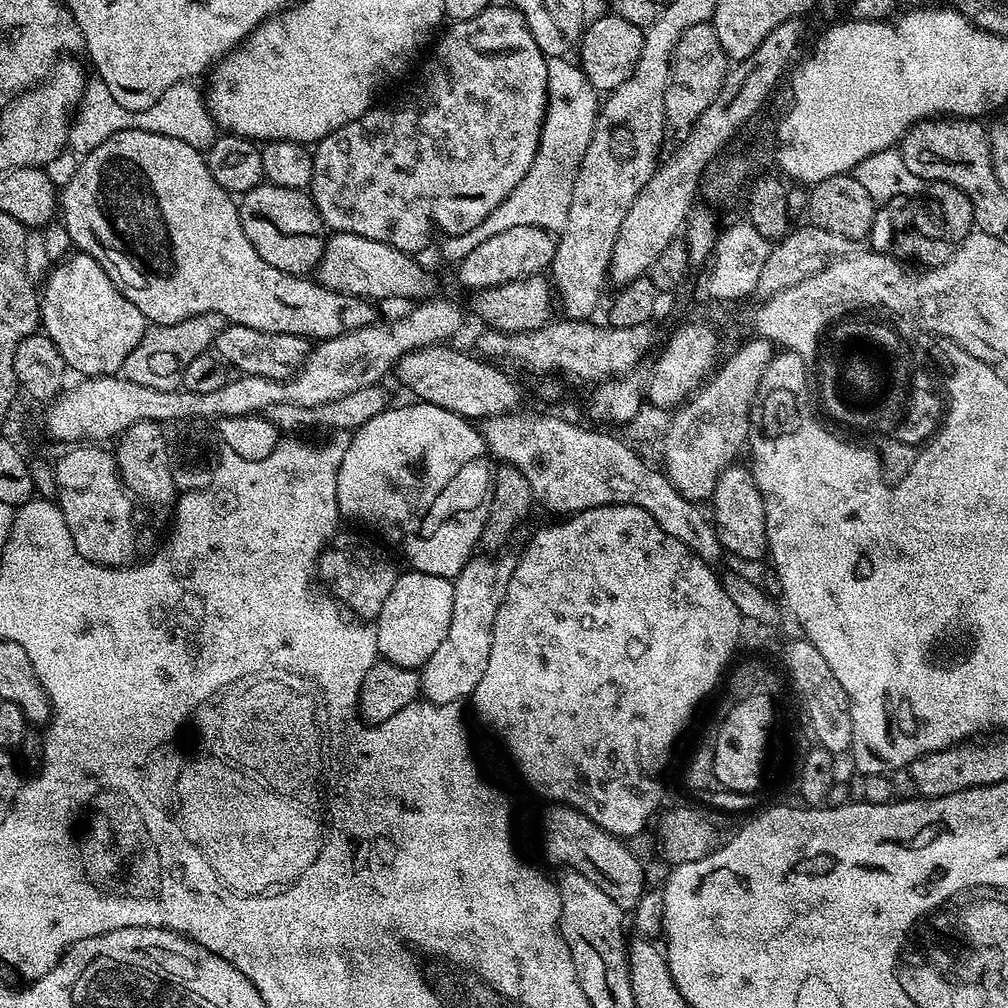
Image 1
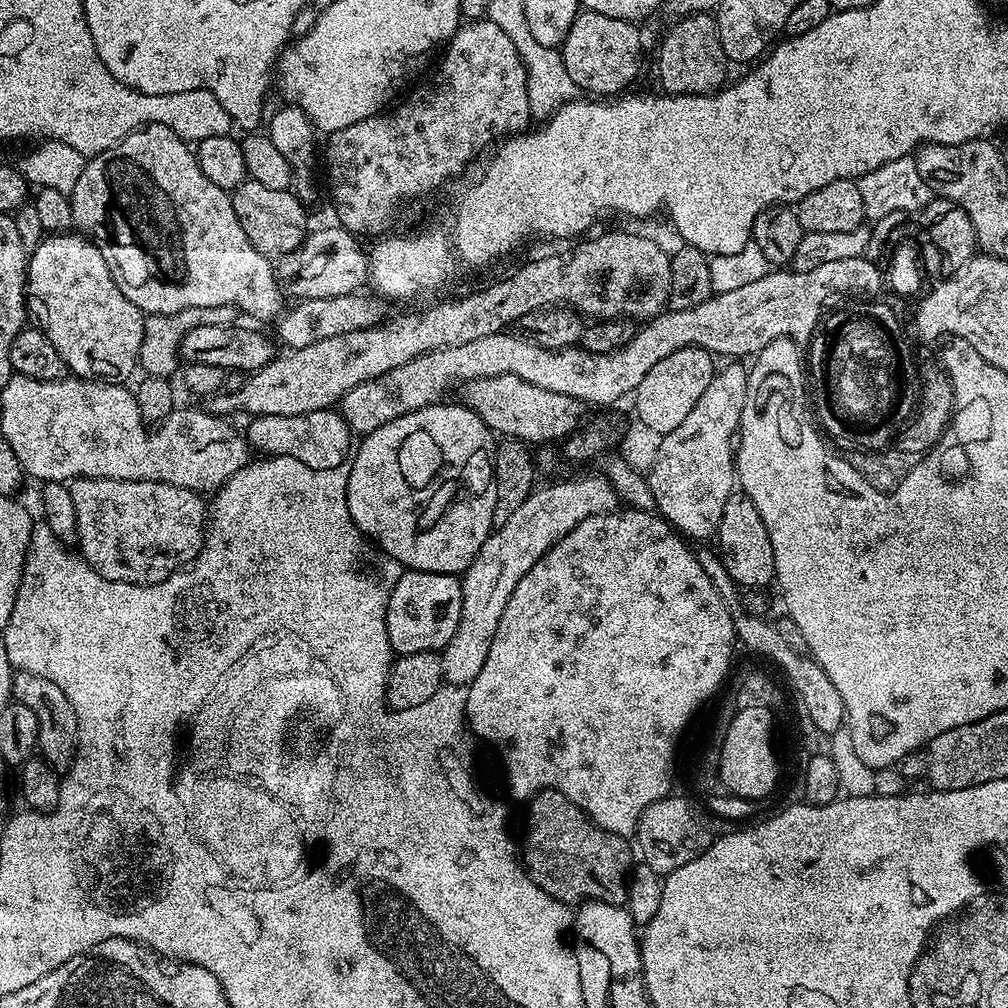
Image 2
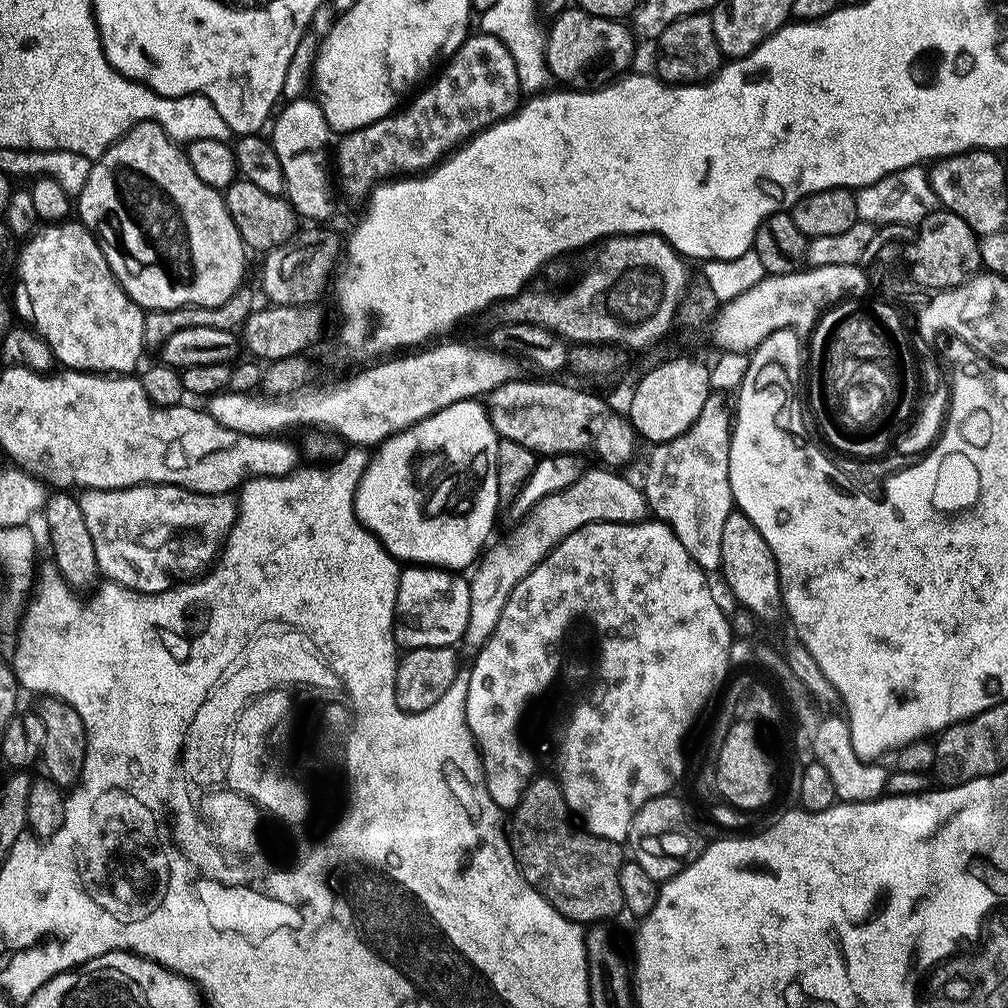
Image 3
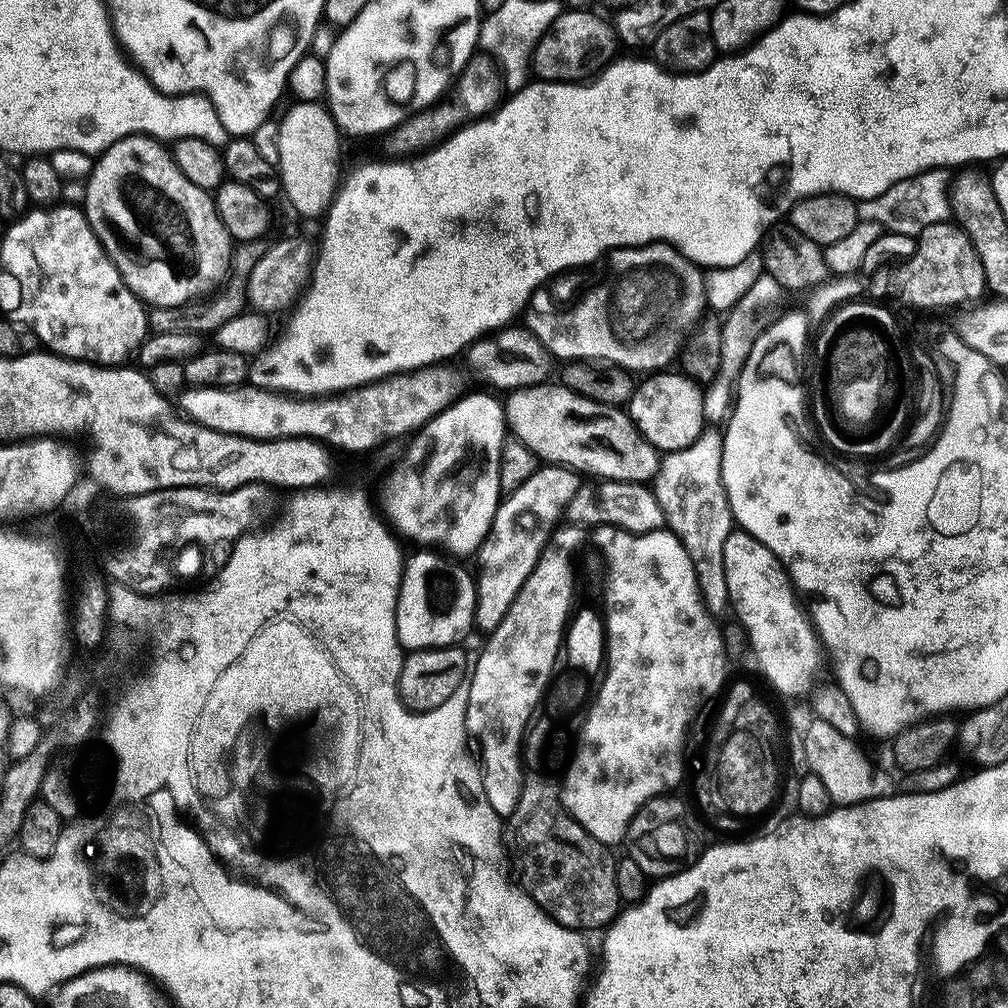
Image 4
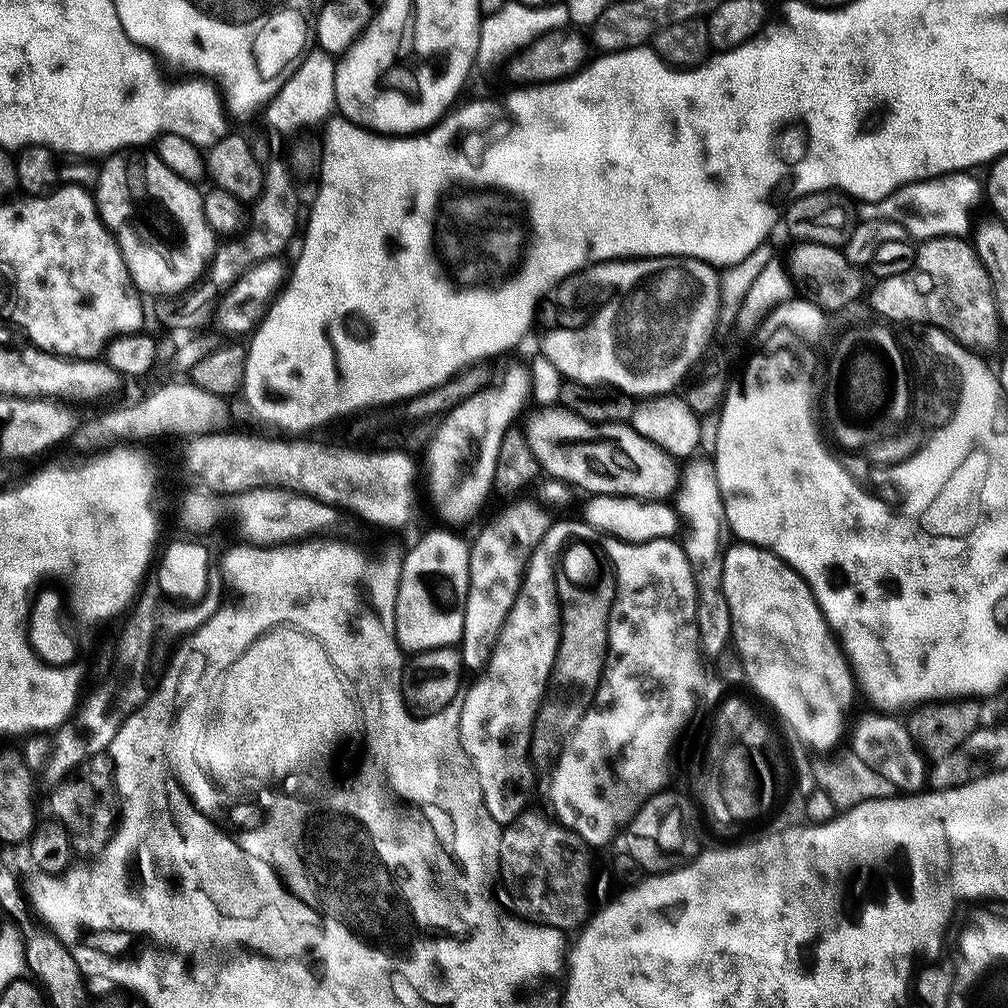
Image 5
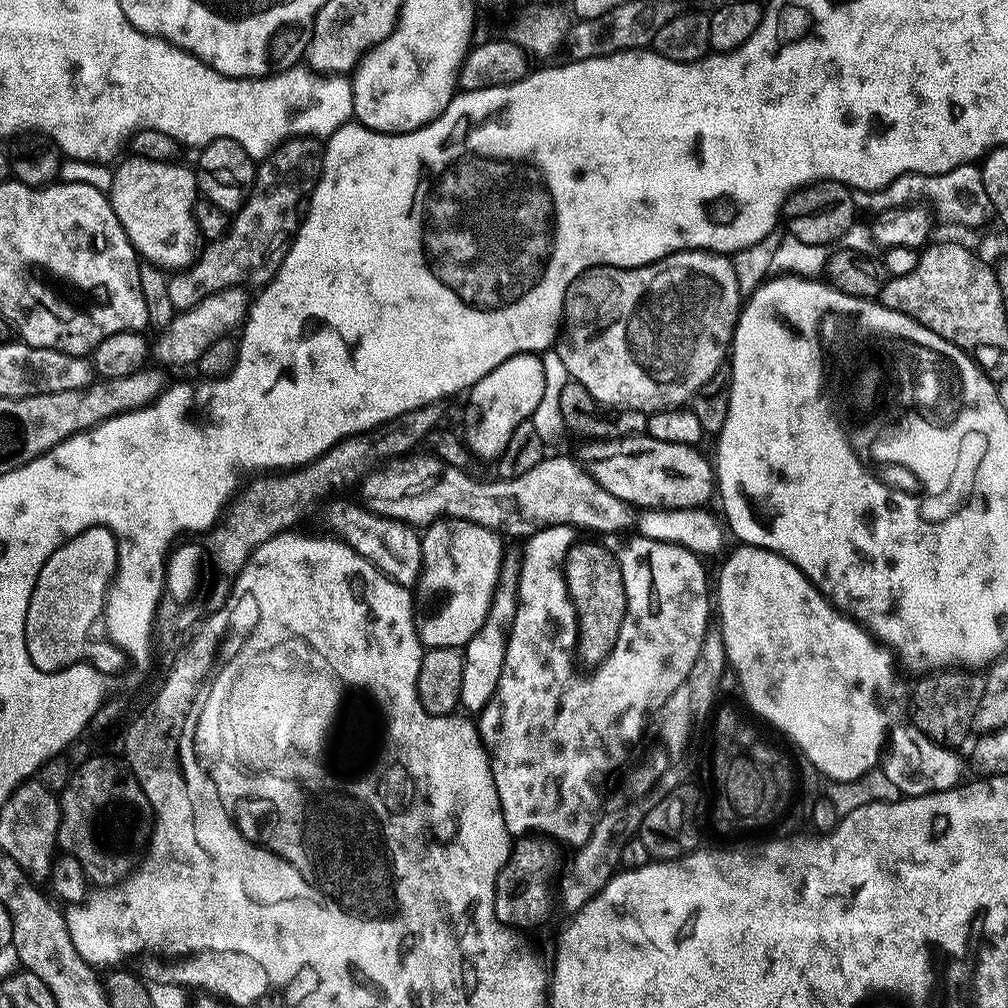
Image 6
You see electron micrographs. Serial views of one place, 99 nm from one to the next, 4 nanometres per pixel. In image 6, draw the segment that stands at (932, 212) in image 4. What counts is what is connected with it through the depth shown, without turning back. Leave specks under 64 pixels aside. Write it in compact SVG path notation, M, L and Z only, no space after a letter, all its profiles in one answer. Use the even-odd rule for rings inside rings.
M975 163L963 164L941 176L915 176L911 172L894 178L894 182L878 190L855 190L852 192L852 201L856 203L857 209L864 211L865 208L868 214L916 206L923 202L946 223L961 224L964 228L976 228L983 220L993 219L994 216L990 194L986 194L980 168Z

